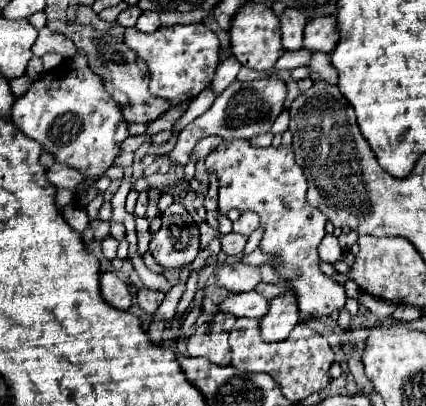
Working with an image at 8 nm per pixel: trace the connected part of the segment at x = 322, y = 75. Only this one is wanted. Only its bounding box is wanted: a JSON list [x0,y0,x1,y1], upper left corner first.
[310,52,338,84]

